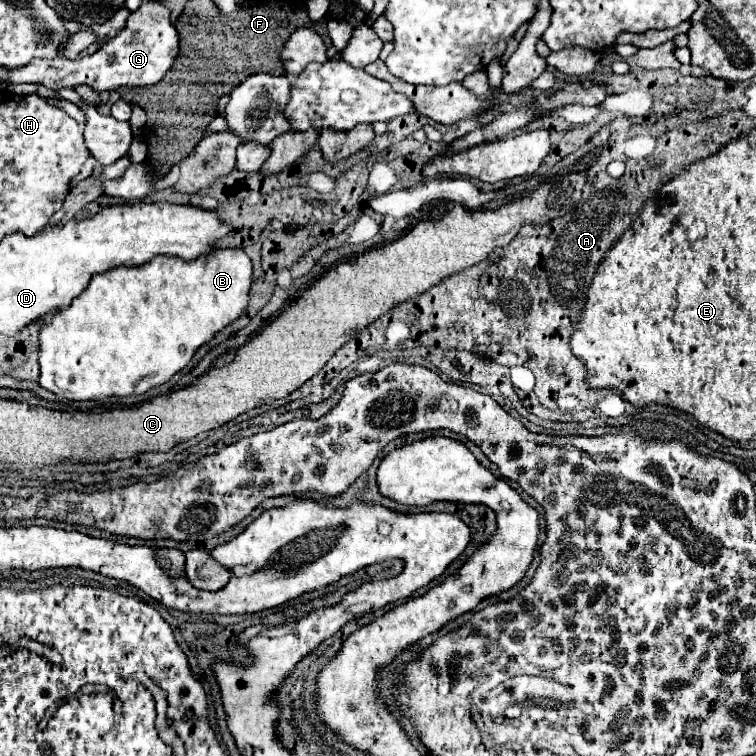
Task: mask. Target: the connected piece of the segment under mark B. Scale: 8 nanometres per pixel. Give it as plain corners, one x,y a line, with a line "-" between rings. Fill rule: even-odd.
216,250
212,252
208,258
198,258
198,260
190,260
184,262
180,258
170,258
170,256
156,256
152,262
144,264
144,266
136,266
136,268
126,268
126,266
118,266
112,270
106,270
102,274
92,276
88,288
76,296
76,300
72,300
72,304
60,312
54,314
50,324
44,324
40,330
40,386
54,392
56,396
64,398
64,400
72,400
72,402
82,402
82,400
102,400
108,396
132,396
132,394
144,394
146,390
160,386
164,382
168,382
176,372
184,370
186,364
192,360
192,356
196,354
196,350
210,342
220,330
224,330
228,324
232,324
234,320
238,320
246,306
248,306
248,294
250,294
250,286
252,286
252,262
250,258
244,254
244,250

